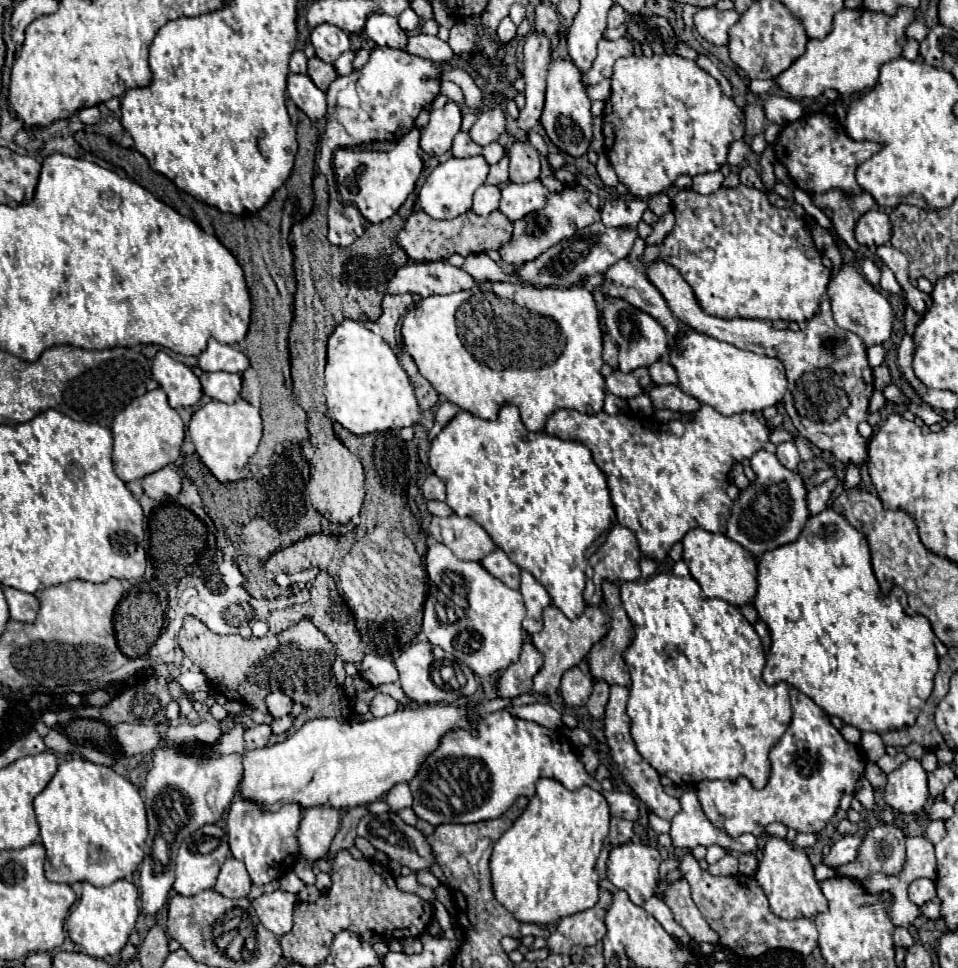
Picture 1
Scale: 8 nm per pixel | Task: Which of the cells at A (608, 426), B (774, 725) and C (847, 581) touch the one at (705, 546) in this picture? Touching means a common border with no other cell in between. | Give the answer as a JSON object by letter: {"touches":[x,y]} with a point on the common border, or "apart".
{"A":{"touches":[702,529]},"B":{"touches":[713,597]},"C":{"touches":[756,582]}}

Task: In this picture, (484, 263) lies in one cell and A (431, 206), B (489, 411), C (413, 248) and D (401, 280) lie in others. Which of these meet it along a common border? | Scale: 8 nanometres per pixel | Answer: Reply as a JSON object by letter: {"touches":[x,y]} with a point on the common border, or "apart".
{"A":"apart","B":{"touches":[493,280]},"C":{"touches":[475,253]},"D":{"touches":[469,274]}}

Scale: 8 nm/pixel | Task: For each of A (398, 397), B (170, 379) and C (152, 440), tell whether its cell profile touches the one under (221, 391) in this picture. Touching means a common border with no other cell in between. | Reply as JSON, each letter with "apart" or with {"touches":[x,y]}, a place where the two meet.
{"A":"apart","B":{"touches":[201,385]},"C":"apart"}

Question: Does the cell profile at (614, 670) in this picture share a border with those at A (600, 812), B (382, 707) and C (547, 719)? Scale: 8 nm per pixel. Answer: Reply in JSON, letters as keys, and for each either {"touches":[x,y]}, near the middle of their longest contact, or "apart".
{"A":"apart","B":"apart","C":"apart"}

